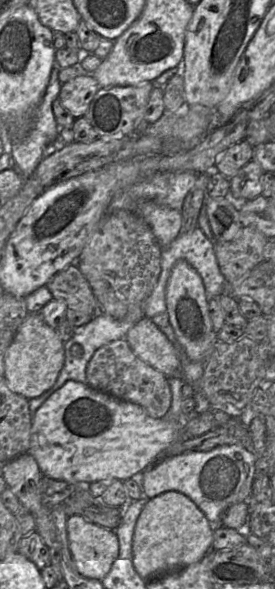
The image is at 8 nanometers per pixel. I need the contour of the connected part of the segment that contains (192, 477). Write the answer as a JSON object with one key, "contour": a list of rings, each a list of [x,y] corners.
{"contour":[[[223,445],[209,451],[192,451],[167,458],[132,476],[144,497],[153,498],[164,492],[178,491],[189,497],[213,526],[220,526],[224,512],[232,505],[249,500],[256,471],[256,456],[240,445]]]}

